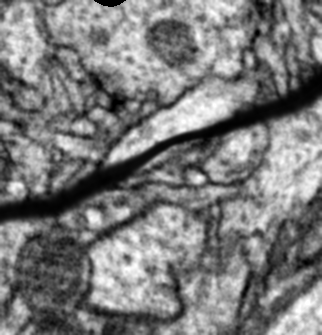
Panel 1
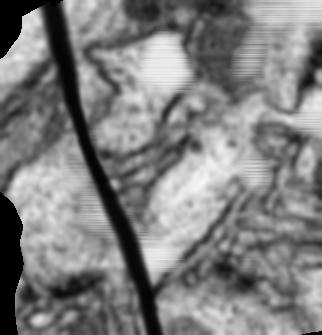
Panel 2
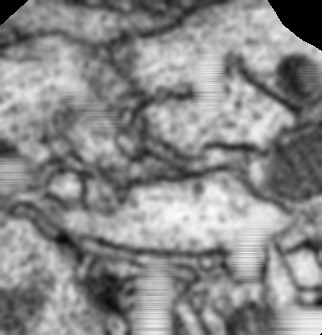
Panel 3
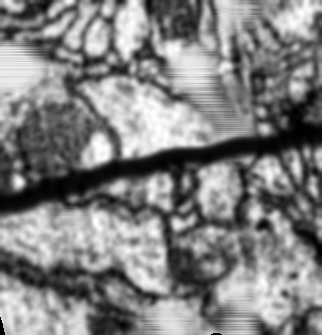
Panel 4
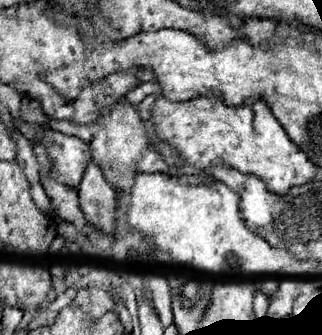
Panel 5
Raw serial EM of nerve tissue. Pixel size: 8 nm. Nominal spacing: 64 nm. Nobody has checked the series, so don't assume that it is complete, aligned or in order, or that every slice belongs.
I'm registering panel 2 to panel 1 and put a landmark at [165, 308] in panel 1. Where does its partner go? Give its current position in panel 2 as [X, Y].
[104, 51]

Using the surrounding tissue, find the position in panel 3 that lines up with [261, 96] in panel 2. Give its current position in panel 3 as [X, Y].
[276, 216]

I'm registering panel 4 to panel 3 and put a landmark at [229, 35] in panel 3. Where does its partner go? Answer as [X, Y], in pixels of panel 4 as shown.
[56, 241]

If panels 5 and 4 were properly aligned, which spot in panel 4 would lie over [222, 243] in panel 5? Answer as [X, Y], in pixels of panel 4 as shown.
[137, 112]

